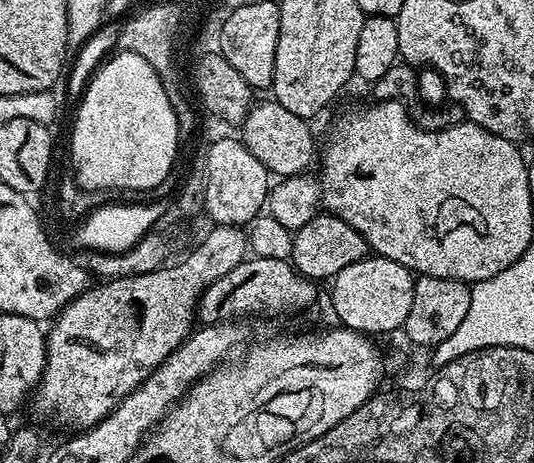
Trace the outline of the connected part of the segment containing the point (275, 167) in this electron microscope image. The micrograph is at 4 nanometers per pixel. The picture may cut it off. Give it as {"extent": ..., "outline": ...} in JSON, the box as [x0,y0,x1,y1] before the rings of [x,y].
{"extent":[240,99,316,179],"outline":[[[268,99],[262,103],[255,102],[251,106],[241,124],[240,139],[267,171],[282,179],[290,178],[291,175],[303,174],[313,157],[315,160],[316,147],[314,151],[314,137],[309,127],[307,120],[289,112],[277,100]]]}

